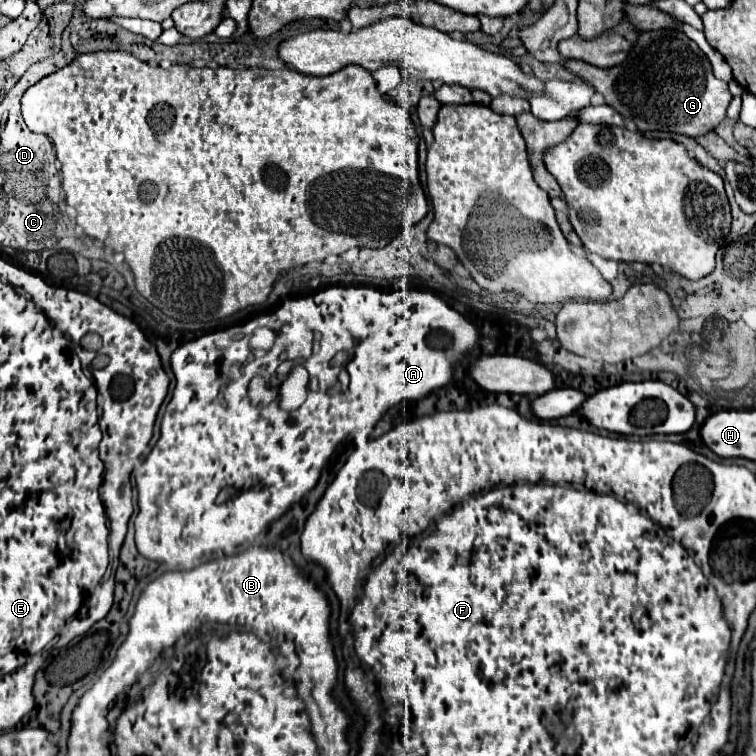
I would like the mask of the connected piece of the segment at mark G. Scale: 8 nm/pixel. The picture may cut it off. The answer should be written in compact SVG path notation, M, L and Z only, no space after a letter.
M677 28L639 32L625 62L609 70L579 60L569 60L567 70L587 80L599 94L603 94L609 106L631 120L641 132L665 130L697 138L715 130L725 120L727 106L733 98L727 82L713 76L707 56Z

